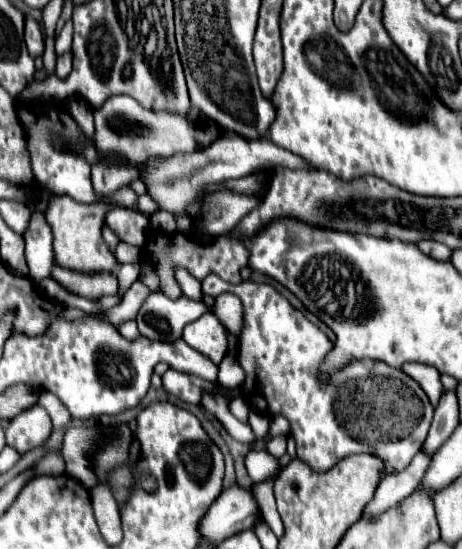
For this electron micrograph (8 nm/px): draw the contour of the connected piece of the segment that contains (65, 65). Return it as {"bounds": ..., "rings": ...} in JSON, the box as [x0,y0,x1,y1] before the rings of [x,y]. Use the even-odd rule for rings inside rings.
{"bounds":[56,52,72,76],"rings":[[[64,52],[56,62],[56,76],[68,76],[72,70],[72,52]]]}

